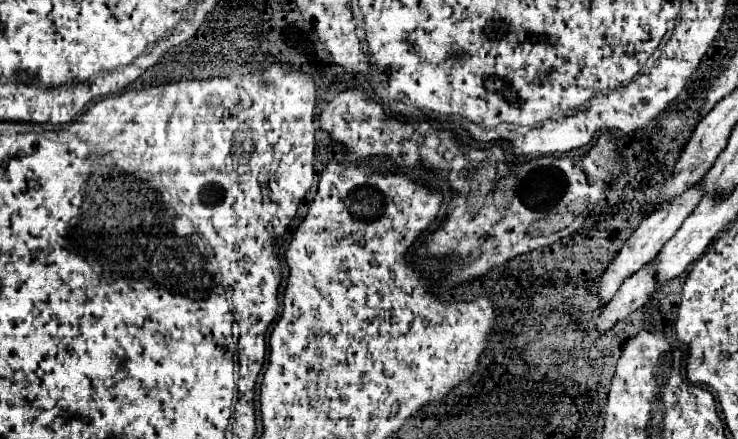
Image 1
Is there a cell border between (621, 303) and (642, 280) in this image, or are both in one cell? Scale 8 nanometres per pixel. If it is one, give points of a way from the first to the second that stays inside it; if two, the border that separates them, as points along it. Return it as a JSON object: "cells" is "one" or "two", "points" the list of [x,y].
{"cells":"one","points":[[632,291]]}

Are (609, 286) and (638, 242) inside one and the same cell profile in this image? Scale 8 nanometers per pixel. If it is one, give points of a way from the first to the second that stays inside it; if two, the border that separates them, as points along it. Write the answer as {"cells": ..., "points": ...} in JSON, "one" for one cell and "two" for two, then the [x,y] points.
{"cells":"one","points":[[625,265]]}

